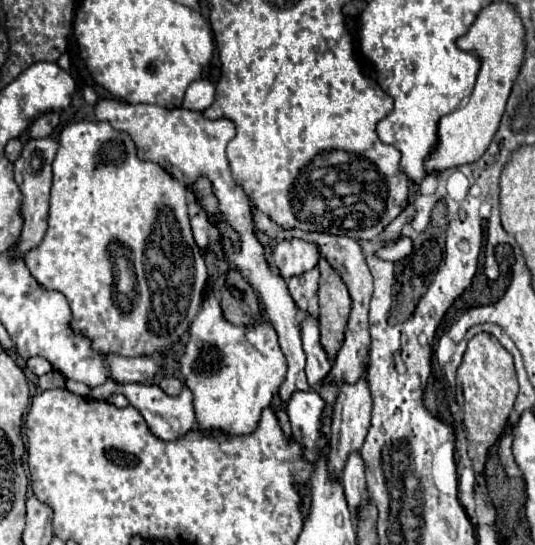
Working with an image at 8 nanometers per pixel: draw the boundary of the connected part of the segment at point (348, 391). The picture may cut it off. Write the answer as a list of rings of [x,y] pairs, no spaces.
[[[362,377],[358,383],[340,385],[340,393],[334,405],[334,417],[332,417],[332,433],[330,433],[330,457],[328,457],[328,471],[334,479],[342,477],[342,471],[346,467],[346,461],[350,453],[356,453],[362,449],[362,443],[368,435],[370,427],[370,411],[372,411],[372,397],[368,391],[368,383]]]

